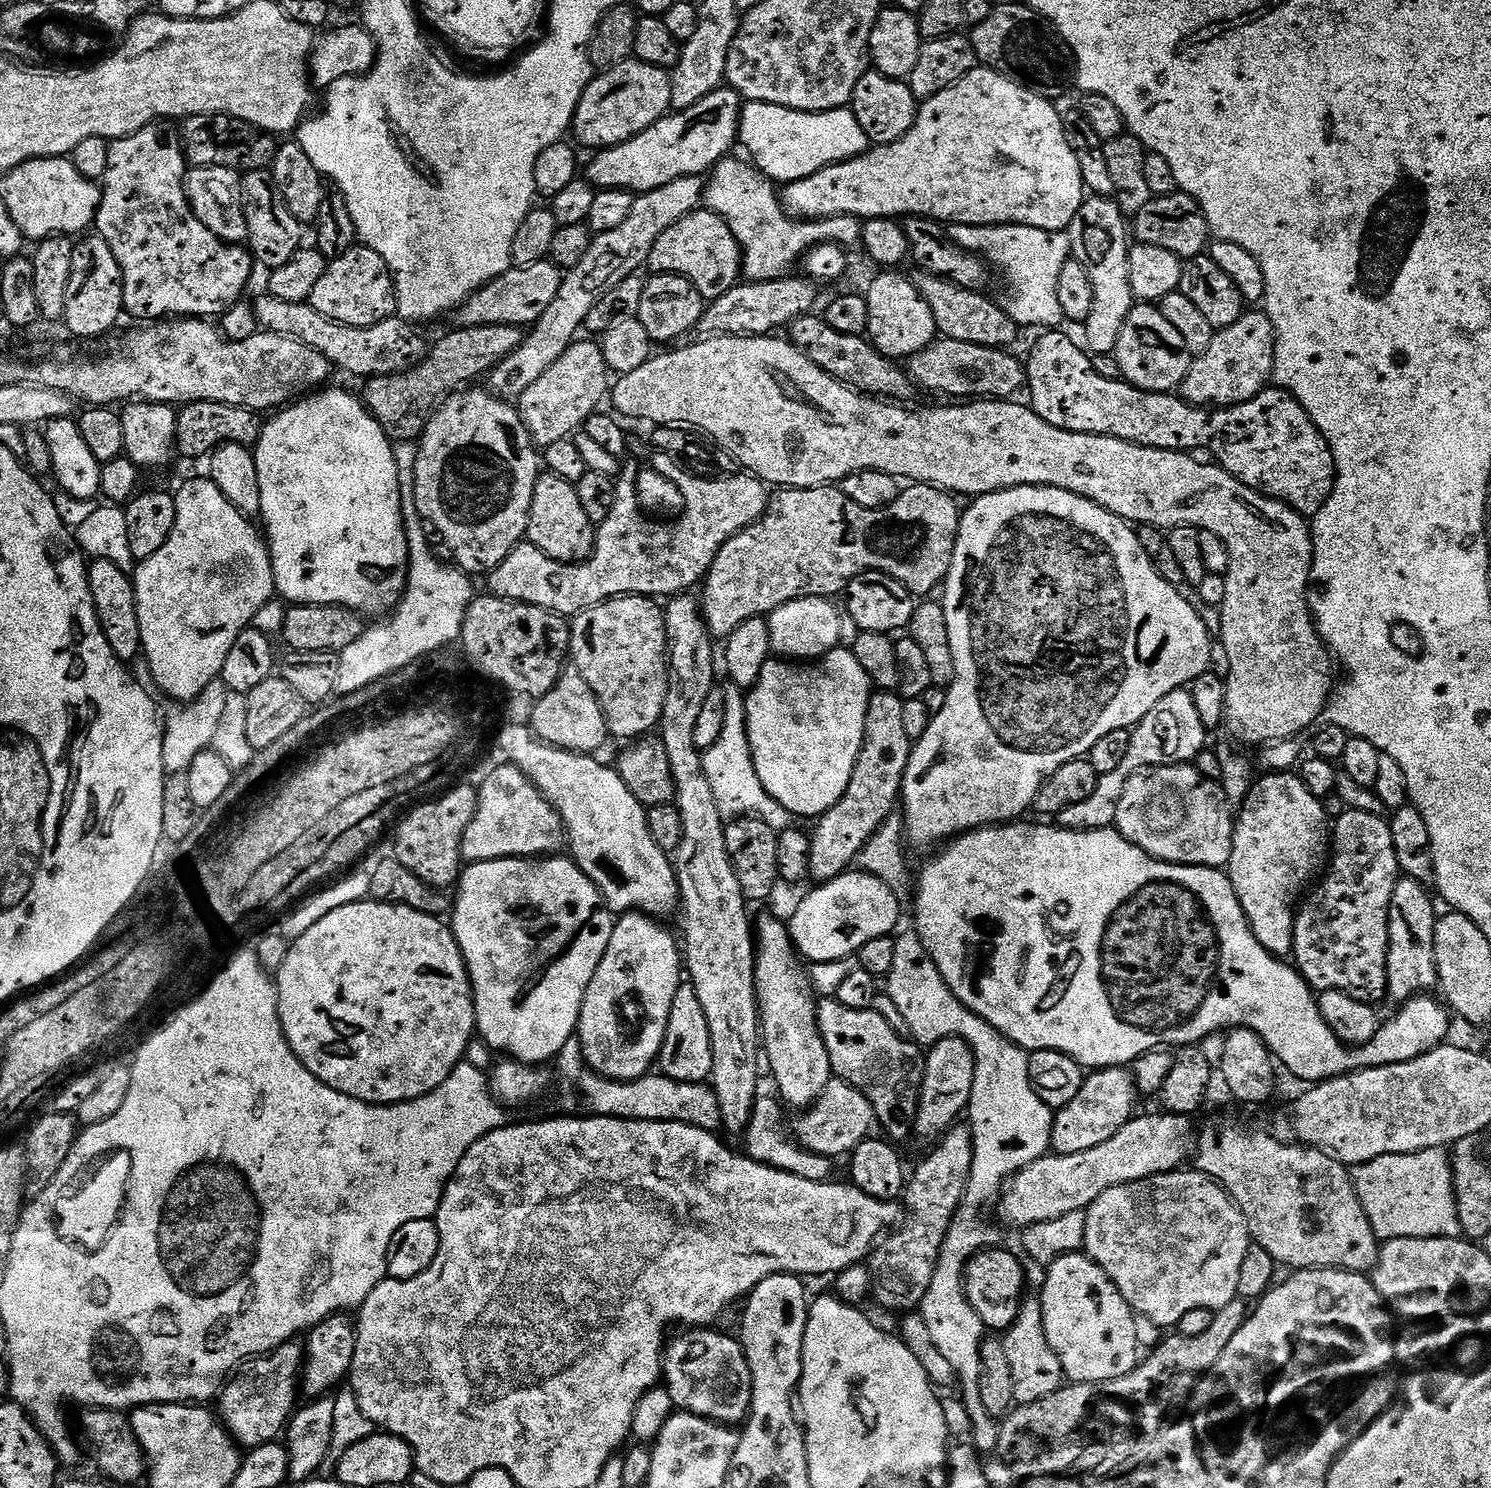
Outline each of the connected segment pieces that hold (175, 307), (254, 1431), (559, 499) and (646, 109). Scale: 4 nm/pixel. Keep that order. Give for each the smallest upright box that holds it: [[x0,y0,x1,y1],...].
[[95,118,254,322],[218,1342,305,1450],[527,471,597,564],[571,58,672,150]]

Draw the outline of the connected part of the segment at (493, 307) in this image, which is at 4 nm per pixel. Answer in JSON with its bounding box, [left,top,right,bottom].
[458,259,564,327]

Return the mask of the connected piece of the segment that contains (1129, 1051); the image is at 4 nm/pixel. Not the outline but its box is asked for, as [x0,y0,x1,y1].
[914,822,1450,1082]

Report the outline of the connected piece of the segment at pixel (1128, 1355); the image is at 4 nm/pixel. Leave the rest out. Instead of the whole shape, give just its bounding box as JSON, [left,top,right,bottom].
[1038,1250,1142,1384]

